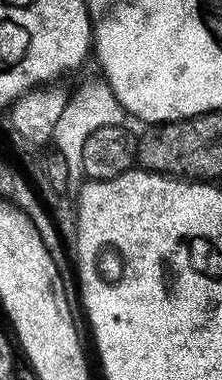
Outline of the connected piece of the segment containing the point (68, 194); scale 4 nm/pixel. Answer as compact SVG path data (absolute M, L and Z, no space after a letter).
M91 80L81 85L68 97L68 102L61 113L59 121L55 126L52 135L52 145L54 149L61 152L67 163L67 188L63 193L64 199L75 202L84 195L84 184L87 184L85 169L83 168L83 147L87 142L87 137L95 132L96 128L119 126L126 121L125 110L118 102L118 98L103 80Z

